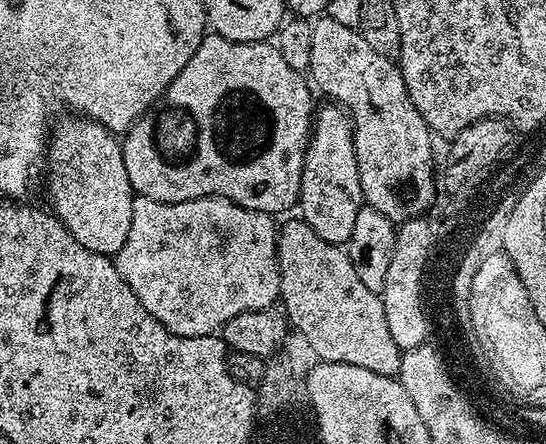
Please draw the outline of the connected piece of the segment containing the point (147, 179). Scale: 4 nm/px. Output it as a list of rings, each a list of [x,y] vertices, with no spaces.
[[[207,32],[202,38],[200,48],[192,52],[192,60],[178,73],[176,80],[168,84],[162,97],[126,131],[121,139],[122,155],[124,156],[124,168],[128,168],[128,180],[132,184],[135,195],[148,200],[160,200],[161,202],[187,202],[197,198],[227,198],[229,202],[235,202],[256,212],[264,212],[271,216],[279,216],[285,210],[295,209],[298,206],[298,193],[302,183],[302,169],[306,159],[306,146],[310,143],[312,123],[316,113],[316,101],[310,95],[312,86],[304,77],[303,71],[291,68],[280,56],[277,45],[273,41],[264,42],[233,42],[224,36]]]

